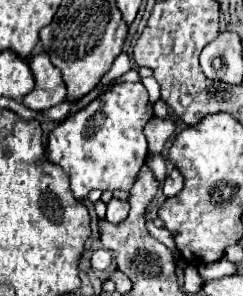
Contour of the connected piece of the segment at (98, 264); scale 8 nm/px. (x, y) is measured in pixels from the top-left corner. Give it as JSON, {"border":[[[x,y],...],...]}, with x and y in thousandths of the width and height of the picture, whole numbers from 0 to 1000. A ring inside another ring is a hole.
{"border":[[[395,845],[387,858],[379,858],[379,905],[387,912],[436,912],[444,899],[453,899],[453,878],[461,878],[461,858],[444,851],[444,845]]]}

